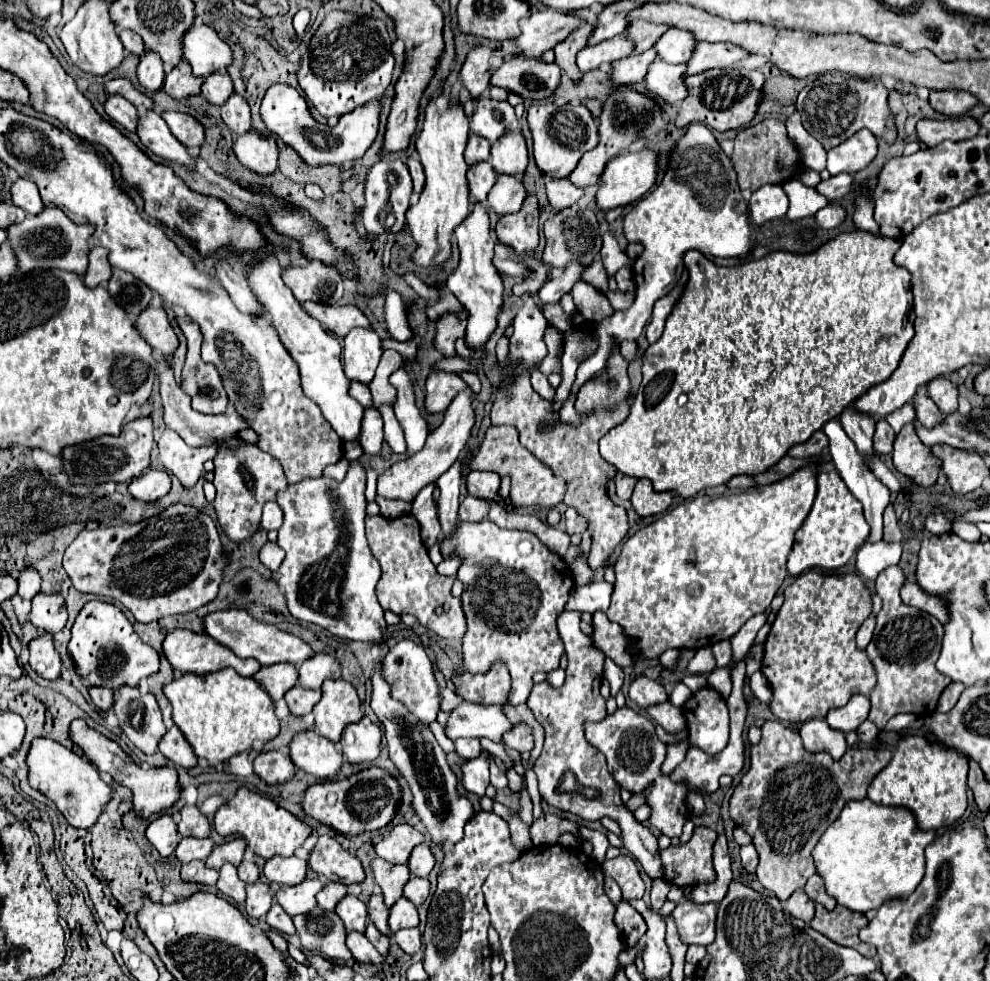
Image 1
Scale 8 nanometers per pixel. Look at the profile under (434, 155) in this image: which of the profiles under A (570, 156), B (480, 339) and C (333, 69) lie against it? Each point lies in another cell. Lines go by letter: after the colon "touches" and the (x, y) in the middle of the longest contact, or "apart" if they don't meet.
A: apart
B: touches (460, 223)
C: apart

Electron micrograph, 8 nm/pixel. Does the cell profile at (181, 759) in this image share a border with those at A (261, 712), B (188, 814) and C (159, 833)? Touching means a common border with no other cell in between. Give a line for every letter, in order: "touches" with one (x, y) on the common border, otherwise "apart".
A: touches (186, 741)
B: apart
C: apart

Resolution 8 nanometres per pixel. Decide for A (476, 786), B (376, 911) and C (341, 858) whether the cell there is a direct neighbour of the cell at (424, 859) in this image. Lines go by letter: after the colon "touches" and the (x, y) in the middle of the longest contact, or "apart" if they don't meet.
A: apart
B: apart
C: apart

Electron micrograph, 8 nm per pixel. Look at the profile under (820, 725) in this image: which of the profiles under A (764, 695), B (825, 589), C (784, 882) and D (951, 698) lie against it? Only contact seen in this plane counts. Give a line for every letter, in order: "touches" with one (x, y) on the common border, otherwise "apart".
A: apart
B: touches (812, 718)
C: touches (818, 751)
D: apart

